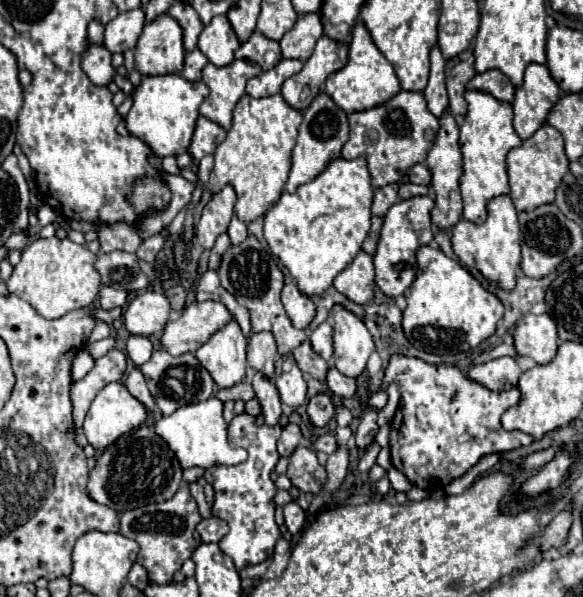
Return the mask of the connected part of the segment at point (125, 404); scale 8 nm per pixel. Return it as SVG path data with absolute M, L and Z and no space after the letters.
M112 382L108 384L92 402L88 416L84 420L84 434L88 438L88 444L92 444L96 450L104 450L108 448L112 442L116 442L122 434L130 432L132 428L138 428L148 416L148 410L144 404L140 404L128 390L124 384L120 382Z

